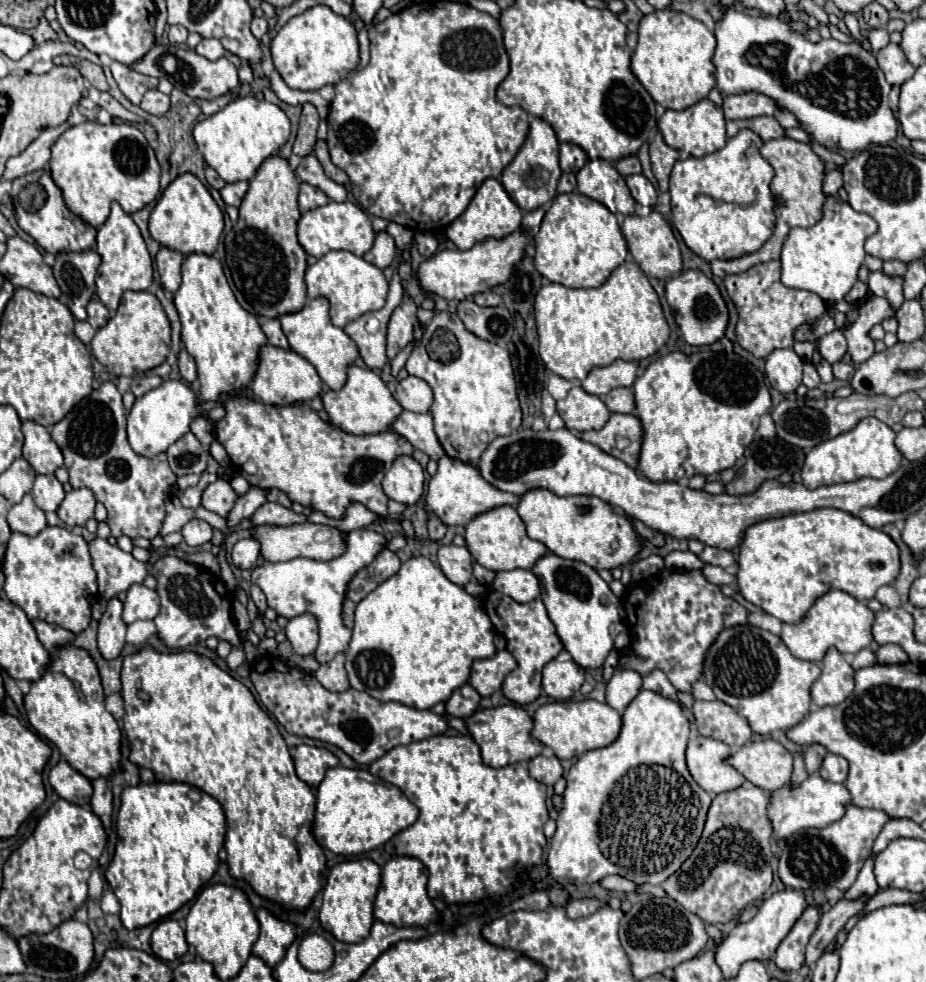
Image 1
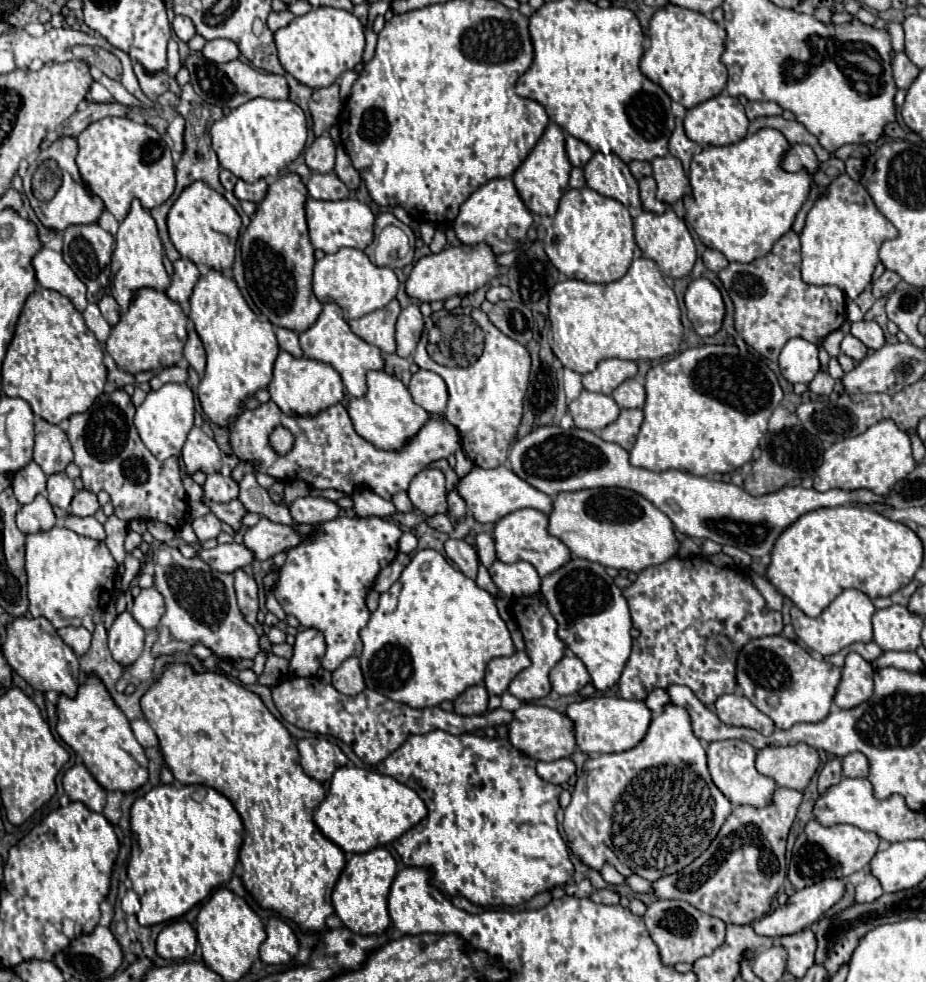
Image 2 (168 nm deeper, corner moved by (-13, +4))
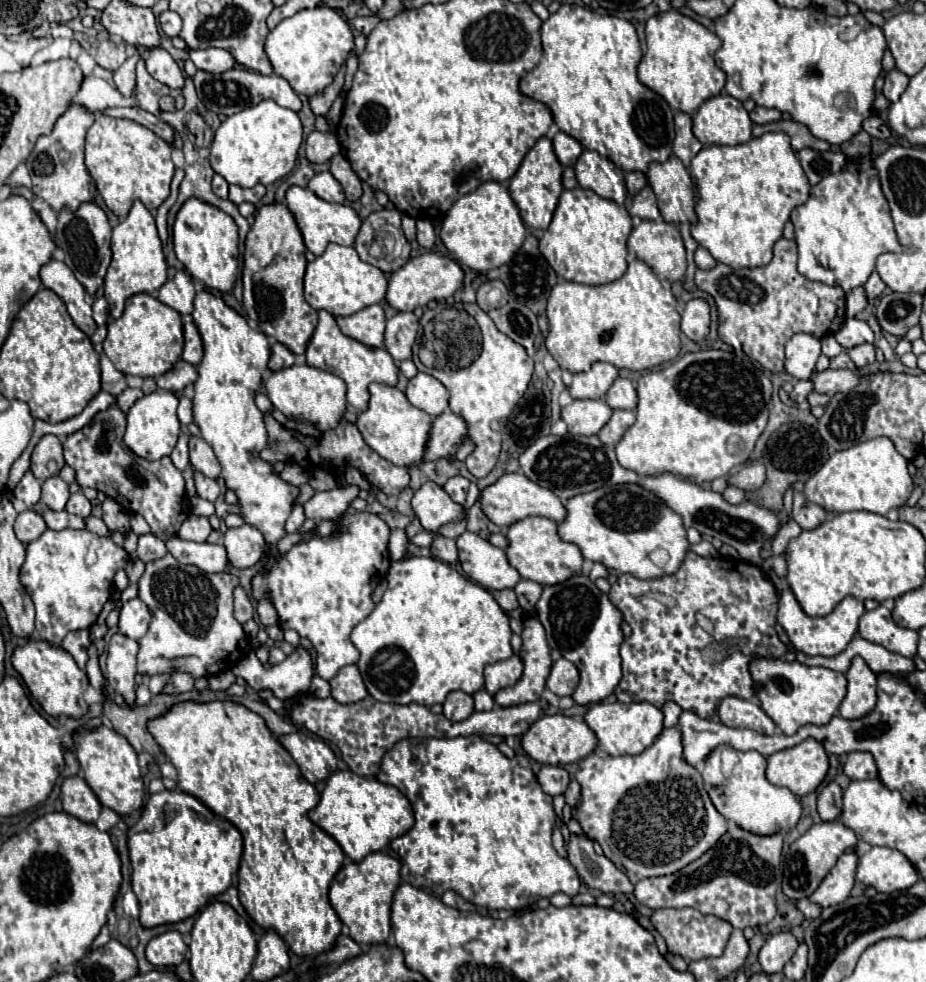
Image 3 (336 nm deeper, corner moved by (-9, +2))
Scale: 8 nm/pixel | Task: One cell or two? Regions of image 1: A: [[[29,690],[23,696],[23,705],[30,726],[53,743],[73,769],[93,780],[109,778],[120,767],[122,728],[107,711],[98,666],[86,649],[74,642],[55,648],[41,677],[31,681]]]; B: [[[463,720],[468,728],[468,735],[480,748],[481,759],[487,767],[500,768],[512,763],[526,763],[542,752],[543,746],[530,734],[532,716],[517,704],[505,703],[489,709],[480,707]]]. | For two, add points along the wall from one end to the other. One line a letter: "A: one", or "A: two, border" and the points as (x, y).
A: one
B: one

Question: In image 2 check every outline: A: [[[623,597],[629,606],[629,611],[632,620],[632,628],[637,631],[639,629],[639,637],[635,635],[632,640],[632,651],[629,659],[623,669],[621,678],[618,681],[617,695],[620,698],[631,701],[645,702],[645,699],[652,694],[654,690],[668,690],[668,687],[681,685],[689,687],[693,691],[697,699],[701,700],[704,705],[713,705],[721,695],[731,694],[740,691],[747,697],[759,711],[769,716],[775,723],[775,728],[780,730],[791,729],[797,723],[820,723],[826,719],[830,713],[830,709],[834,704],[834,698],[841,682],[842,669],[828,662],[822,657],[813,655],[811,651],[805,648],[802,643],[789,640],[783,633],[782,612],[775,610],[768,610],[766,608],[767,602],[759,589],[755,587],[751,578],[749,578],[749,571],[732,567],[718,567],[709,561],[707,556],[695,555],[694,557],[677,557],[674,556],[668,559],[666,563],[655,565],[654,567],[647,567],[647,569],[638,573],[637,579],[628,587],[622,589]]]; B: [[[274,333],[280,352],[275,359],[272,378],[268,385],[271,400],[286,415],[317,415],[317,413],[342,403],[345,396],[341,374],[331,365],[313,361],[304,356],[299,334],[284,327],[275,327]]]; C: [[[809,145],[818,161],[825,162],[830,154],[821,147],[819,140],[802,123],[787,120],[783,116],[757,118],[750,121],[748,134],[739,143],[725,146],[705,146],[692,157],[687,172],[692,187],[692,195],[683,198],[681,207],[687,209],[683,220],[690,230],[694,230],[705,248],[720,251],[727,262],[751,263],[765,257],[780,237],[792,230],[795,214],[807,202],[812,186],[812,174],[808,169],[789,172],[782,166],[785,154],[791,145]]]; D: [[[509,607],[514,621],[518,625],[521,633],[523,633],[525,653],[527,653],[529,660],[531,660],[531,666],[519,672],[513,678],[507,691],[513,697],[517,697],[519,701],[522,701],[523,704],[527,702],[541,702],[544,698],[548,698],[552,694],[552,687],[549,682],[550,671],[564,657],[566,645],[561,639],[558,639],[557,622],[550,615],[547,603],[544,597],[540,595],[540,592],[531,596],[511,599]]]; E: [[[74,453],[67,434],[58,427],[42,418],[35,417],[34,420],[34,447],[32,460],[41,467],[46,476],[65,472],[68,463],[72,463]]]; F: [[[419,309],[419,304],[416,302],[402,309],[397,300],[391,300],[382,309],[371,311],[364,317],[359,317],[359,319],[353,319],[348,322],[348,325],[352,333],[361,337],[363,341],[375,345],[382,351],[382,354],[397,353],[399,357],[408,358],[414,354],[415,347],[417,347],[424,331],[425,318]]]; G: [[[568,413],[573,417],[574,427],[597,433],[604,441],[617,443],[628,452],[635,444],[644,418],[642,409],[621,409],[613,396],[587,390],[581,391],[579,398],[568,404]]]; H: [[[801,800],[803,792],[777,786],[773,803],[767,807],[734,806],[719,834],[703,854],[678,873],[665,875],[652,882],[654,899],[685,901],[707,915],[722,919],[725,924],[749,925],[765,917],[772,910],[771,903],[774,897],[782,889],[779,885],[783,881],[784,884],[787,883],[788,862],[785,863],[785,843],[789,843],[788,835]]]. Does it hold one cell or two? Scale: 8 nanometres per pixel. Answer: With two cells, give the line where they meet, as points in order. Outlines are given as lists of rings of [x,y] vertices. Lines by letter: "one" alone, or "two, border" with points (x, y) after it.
A: two, border (782, 634), (753, 638), (740, 649), (735, 663), (735, 679), (738, 688)
B: two, border (280, 350), (286, 350), (294, 357), (304, 356)
C: two, border (748, 134), (753, 134), (763, 127), (776, 128), (790, 145)
D: one
E: one
F: two, border (402, 309), (398, 313), (394, 329), (396, 352)
G: two, border (621, 409), (616, 419), (597, 433)
H: one

